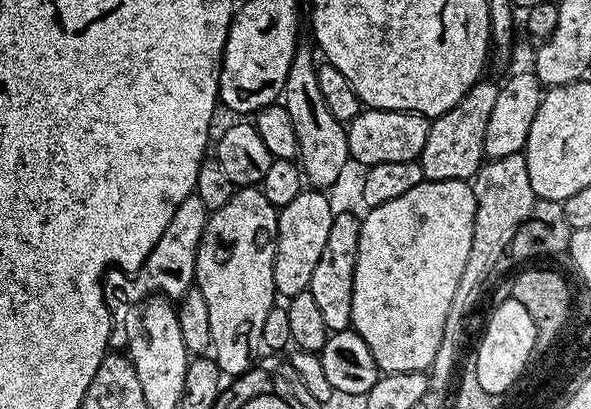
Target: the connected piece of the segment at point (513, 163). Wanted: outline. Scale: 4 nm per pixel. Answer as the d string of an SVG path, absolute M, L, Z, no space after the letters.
M524 153L486 161L477 171L471 185L477 201L471 256L467 256L467 268L463 268L463 276L455 288L455 296L451 300L451 312L447 312L447 324L443 328L443 340L439 340L439 352L435 352L433 365L427 371L429 388L433 392L447 389L449 381L454 381L455 371L459 366L457 357L461 354L461 337L465 334L465 317L472 312L473 305L481 294L481 285L484 284L485 277L492 272L493 265L501 257L506 257L519 224L523 224L523 220L529 218L535 201L531 176L527 176L527 160Z

